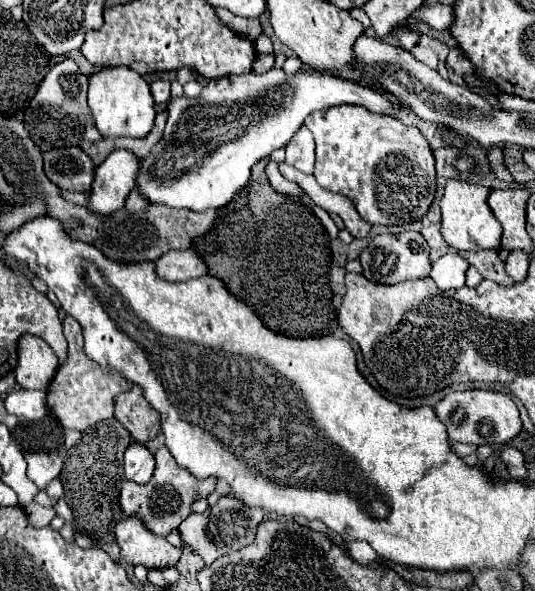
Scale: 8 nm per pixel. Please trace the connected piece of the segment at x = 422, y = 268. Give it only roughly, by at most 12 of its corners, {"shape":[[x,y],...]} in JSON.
{"shape":[[420,232],[380,234],[360,254],[378,284],[430,274]]}

